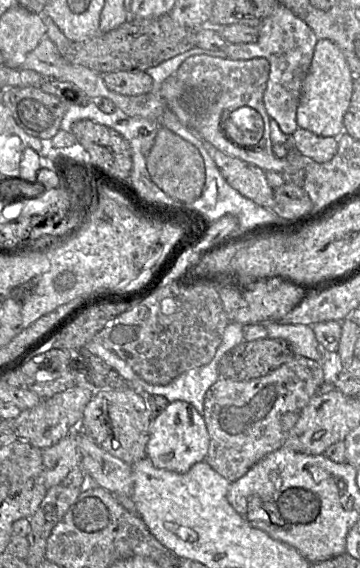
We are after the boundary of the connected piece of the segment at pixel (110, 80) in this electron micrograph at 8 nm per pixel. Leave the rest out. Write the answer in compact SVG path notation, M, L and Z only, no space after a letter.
M118 71L103 75L106 87L118 94L137 96L151 92L153 79L146 71Z

